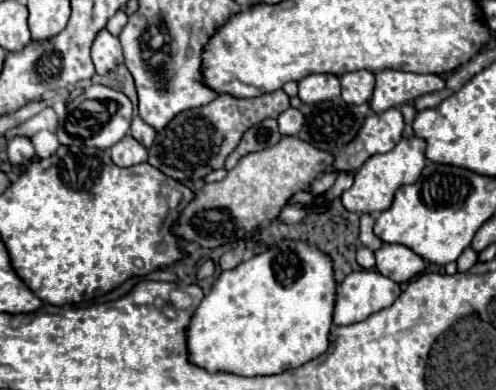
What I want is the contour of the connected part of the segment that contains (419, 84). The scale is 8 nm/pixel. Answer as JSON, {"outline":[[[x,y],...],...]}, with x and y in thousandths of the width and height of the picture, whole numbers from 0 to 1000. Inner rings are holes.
{"outline":[[[778,177],[758,187],[758,223],[746,254],[746,274],[754,290],[770,290],[786,274],[827,264],[859,238],[887,233],[891,223],[895,203],[887,192],[847,192]]]}

